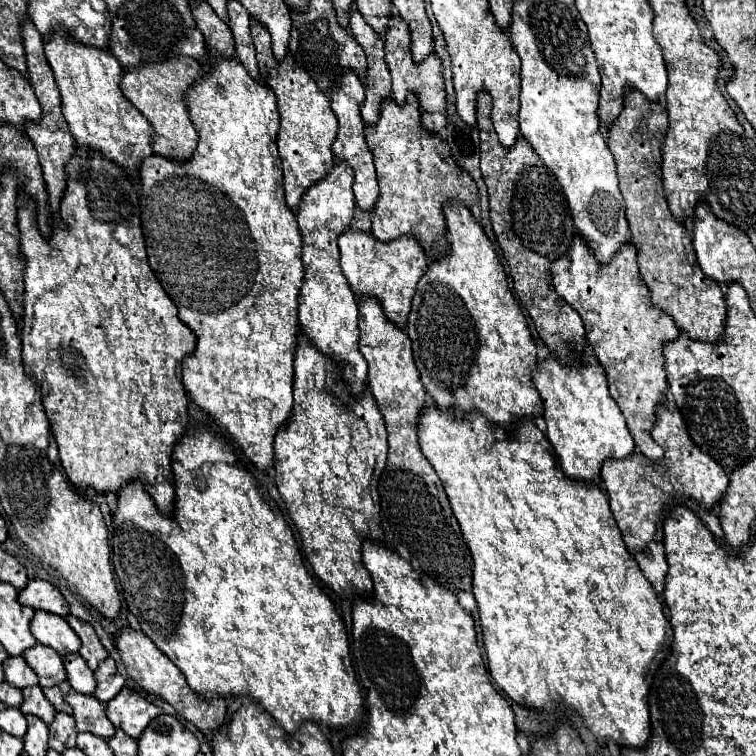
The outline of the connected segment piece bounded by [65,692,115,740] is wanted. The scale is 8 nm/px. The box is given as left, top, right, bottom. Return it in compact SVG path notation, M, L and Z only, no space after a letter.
M69 692L65 702L73 708L73 718L79 732L93 732L105 740L115 734L115 726L105 716L105 706L97 702L97 698Z

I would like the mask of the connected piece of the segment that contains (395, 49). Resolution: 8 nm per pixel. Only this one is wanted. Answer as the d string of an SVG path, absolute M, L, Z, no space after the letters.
M393 16L387 28L387 38L385 38L385 62L391 70L391 78L393 78L393 100L403 106L407 100L407 94L415 94L421 106L421 126L431 132L431 134L439 134L445 124L445 86L443 86L443 72L441 72L441 62L435 54L431 54L427 60L423 60L421 64L415 64L411 60L411 36L409 36L409 28L405 26L405 22L399 16Z

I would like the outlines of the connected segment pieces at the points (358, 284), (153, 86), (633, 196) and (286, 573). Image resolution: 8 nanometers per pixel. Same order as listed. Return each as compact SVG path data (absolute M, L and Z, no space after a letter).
M347 230L339 236L341 268L357 298L377 298L383 312L389 314L389 322L397 328L407 326L407 314L411 310L411 300L415 296L417 282L427 272L427 258L415 238L403 236L393 242L379 242L373 234Z
M173 58L169 62L157 66L139 66L139 70L125 70L121 78L121 90L125 98L149 120L155 130L153 152L165 156L173 162L187 162L195 152L199 134L189 118L189 108L185 94L189 86L193 86L201 74L205 74L203 66L193 58Z
M639 90L625 94L625 108L609 130L607 146L615 156L619 188L627 206L631 242L637 248L639 272L649 288L651 304L675 320L681 332L701 342L721 342L725 338L725 296L717 282L705 278L695 258L691 238L681 222L673 218L661 184L661 146L665 142L669 118L659 102L649 102Z
M197 430L185 434L173 450L173 470L175 470L175 514L171 518L161 516L149 494L137 484L131 482L125 486L125 492L117 496L117 514L113 516L113 568L115 576L123 588L123 598L127 602L129 612L137 618L141 630L155 642L155 646L183 672L189 688L201 696L203 700L211 698L227 698L227 696L249 696L259 702L287 732L295 734L305 720L323 724L331 730L347 728L361 720L363 716L363 692L355 678L355 670L349 656L349 642L343 620L339 618L329 596L319 588L319 584L309 576L303 566L301 554L297 550L297 542L293 538L291 528L283 520L279 510L271 510L271 506L259 496L259 488L255 478L239 464L229 444L225 444L219 436L209 430Z

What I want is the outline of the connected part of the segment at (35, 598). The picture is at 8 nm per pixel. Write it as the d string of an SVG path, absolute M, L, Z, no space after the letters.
M31 580L19 592L19 602L23 606L31 606L33 610L45 610L45 612L51 612L51 614L57 614L57 616L69 614L65 598L47 580Z

